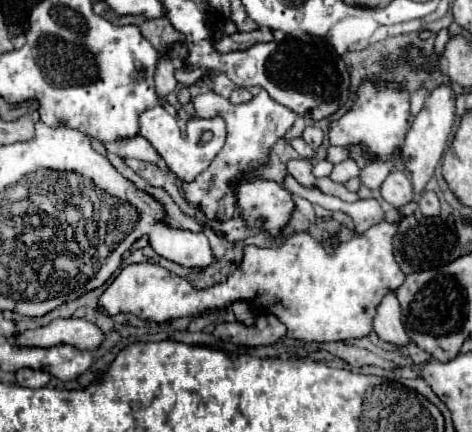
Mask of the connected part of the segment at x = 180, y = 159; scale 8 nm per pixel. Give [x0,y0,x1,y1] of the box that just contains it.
[140,107,224,181]

